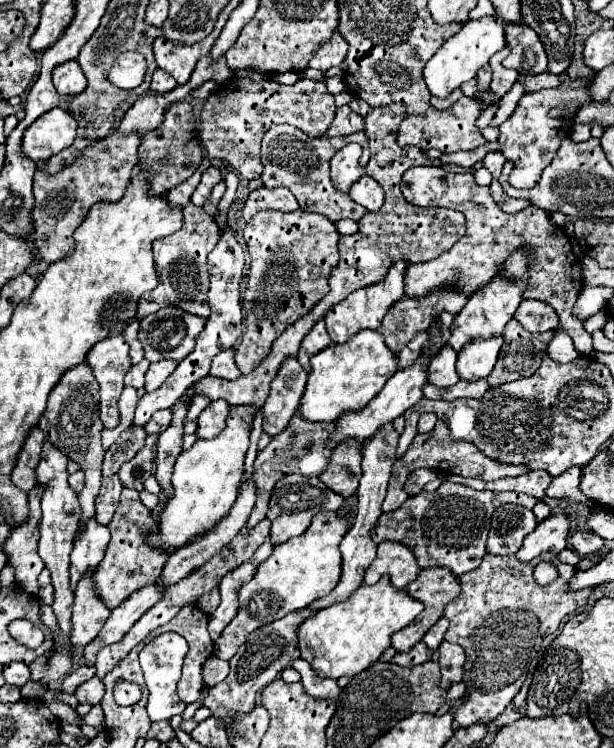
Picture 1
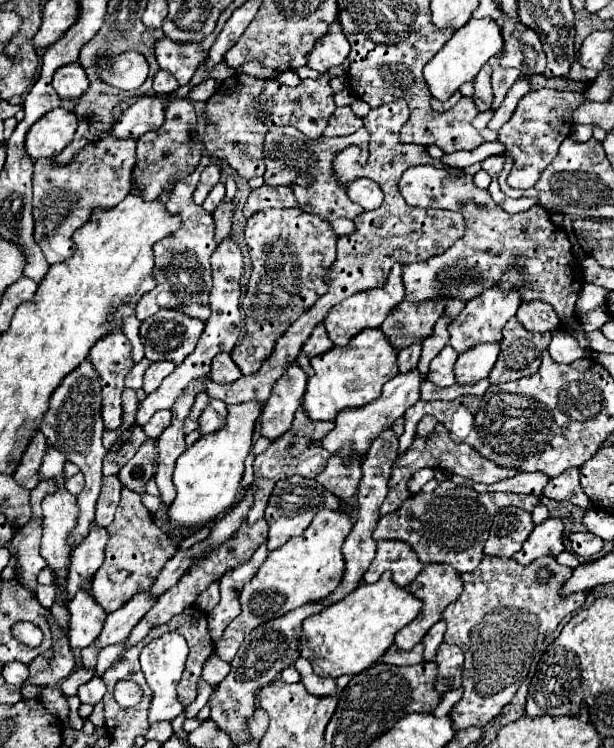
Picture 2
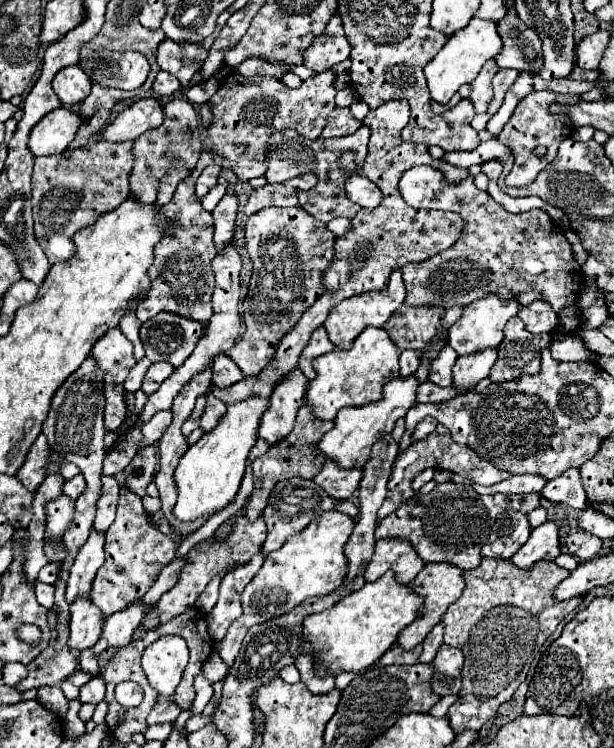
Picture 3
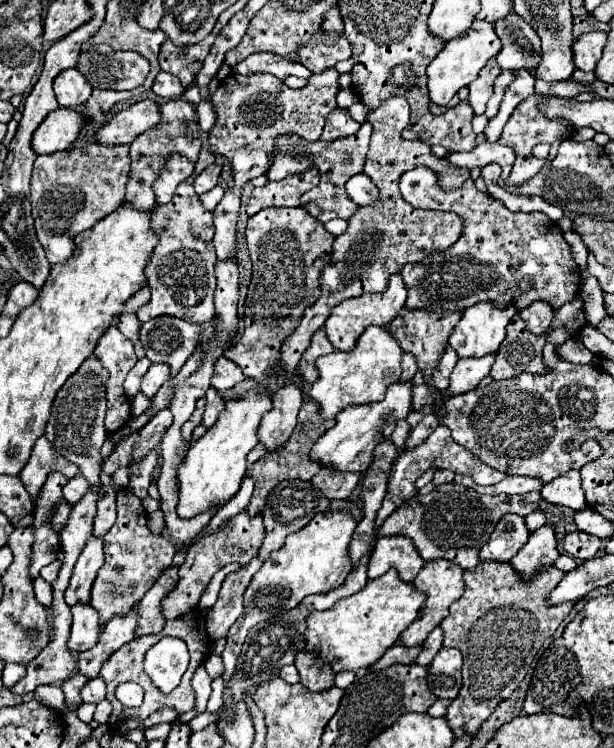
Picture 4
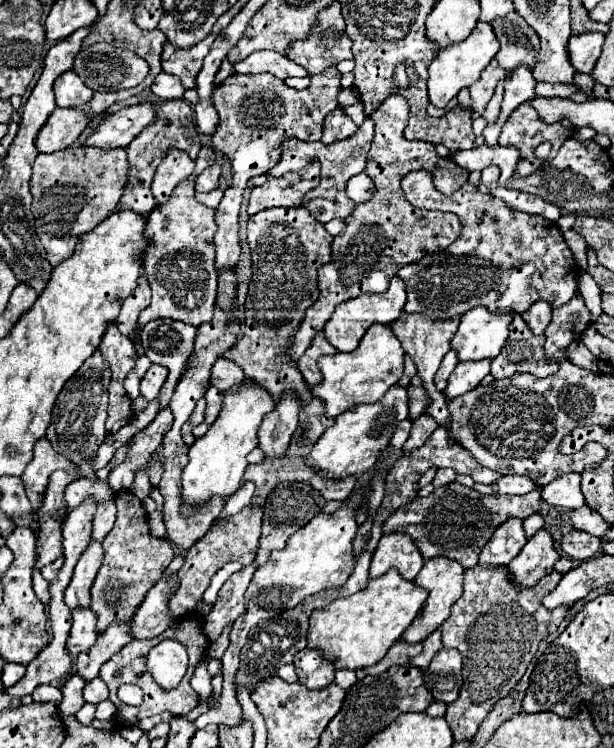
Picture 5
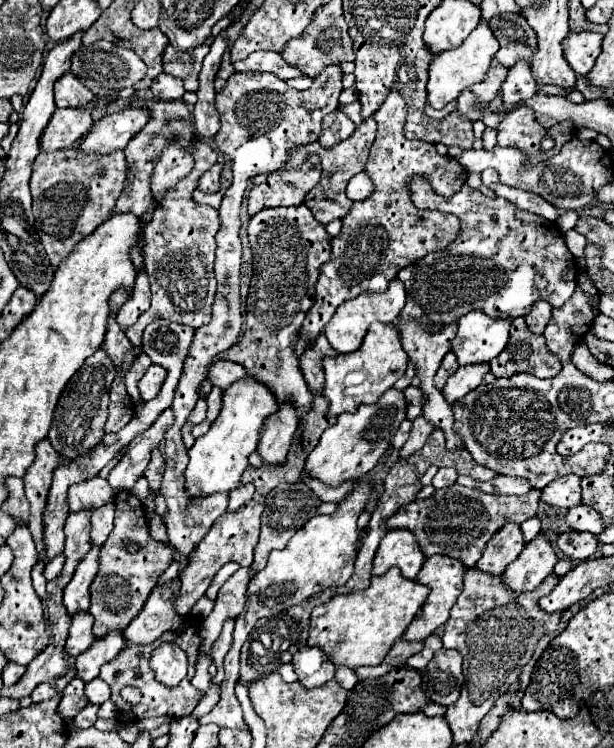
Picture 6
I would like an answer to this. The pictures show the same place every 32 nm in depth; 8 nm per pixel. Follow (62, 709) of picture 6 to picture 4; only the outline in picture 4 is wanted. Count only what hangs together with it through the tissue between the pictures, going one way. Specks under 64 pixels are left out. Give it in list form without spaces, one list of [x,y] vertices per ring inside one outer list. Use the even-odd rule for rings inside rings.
[[[74,672],[68,680],[64,680],[64,684],[62,684],[62,692],[66,696],[66,708],[64,708],[64,712],[68,712],[74,704],[82,704],[82,700],[80,700],[80,688],[86,682],[88,682],[88,678],[80,676],[80,672]]]

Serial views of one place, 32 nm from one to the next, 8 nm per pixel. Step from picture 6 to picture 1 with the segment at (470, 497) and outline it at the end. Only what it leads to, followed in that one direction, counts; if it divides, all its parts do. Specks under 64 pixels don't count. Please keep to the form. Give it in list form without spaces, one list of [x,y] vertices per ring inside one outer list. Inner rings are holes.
[[[448,480],[436,492],[422,490],[416,496],[410,496],[398,510],[382,512],[376,528],[372,530],[372,540],[376,544],[392,540],[408,546],[418,560],[422,570],[440,566],[450,568],[454,576],[474,570],[486,554],[486,538],[490,530],[490,518],[496,506],[504,502],[514,502],[526,508],[532,508],[536,500],[528,494],[516,492],[478,492]]]

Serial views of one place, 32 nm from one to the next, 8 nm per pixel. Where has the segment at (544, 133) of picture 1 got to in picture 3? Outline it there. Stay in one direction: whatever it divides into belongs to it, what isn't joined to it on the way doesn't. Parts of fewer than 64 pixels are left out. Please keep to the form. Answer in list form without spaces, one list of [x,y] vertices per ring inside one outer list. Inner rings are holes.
[[[534,90],[524,100],[520,100],[520,104],[516,106],[512,118],[504,124],[504,128],[502,128],[500,136],[498,136],[498,140],[504,146],[508,146],[512,156],[514,156],[512,170],[505,180],[507,186],[528,186],[554,160],[560,142],[572,134],[572,124],[570,124],[566,114],[550,114],[550,106],[552,104],[572,106],[572,104],[578,104],[578,102],[580,102],[580,96],[558,94],[558,92],[552,92],[552,90],[540,90],[540,92]],[[538,146],[546,146],[546,156],[540,158],[540,156],[534,154],[534,148],[538,148]]]

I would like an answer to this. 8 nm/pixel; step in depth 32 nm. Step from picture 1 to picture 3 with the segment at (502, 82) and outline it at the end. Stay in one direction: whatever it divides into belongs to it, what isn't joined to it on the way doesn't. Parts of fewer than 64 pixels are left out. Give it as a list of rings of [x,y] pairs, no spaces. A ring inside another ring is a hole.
[[[499,68],[498,72],[494,75],[492,79],[494,94],[492,102],[490,102],[490,106],[488,106],[488,114],[494,114],[494,112],[500,108],[500,104],[502,104],[504,100],[506,90],[512,86],[516,78],[519,76],[516,74],[516,70]]]

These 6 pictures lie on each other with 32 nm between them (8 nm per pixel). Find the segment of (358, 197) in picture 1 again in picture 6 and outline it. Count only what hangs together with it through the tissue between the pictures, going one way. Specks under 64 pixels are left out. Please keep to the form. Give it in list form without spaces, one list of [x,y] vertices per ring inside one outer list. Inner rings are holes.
[[[364,172],[356,174],[356,176],[348,182],[348,188],[346,188],[346,196],[348,196],[350,200],[354,200],[354,202],[366,200],[368,196],[372,196],[372,192],[374,192],[374,184],[372,184],[372,180],[370,180]]]

